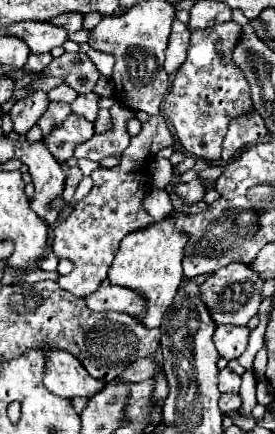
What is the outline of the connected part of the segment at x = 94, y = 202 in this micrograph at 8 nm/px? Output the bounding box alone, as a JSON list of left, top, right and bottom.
[52,116,174,296]

